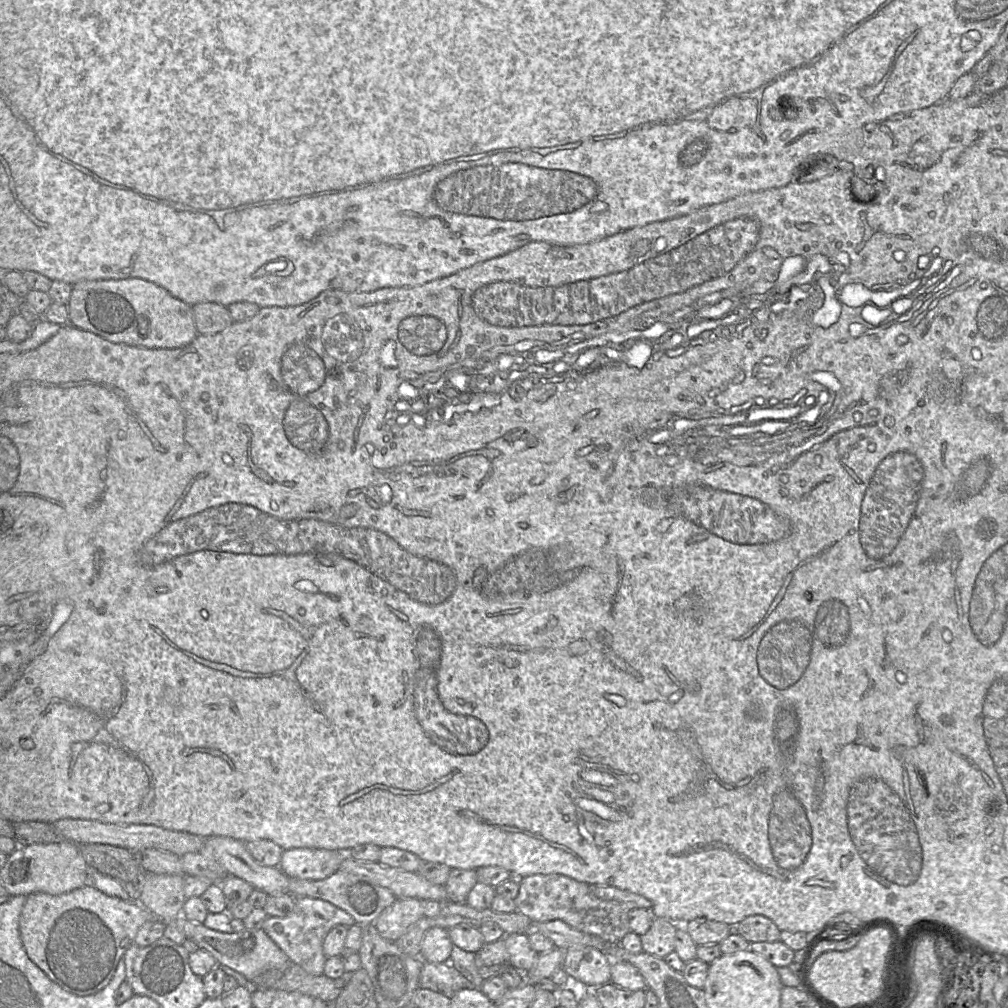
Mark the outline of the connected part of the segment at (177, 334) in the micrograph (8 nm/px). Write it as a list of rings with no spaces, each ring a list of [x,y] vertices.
[[[142,278],[83,280],[72,285],[68,324],[113,342],[146,348],[178,348],[198,335],[192,306]]]

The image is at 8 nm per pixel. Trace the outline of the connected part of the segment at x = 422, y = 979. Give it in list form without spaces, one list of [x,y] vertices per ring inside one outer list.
[[[424,961],[419,977],[419,987],[431,989],[452,998],[456,992],[471,987],[471,984],[450,962]]]

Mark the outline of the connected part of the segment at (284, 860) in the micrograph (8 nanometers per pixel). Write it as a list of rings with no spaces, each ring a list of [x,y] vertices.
[[[293,848],[283,850],[278,867],[289,878],[322,880],[339,870],[350,850]]]

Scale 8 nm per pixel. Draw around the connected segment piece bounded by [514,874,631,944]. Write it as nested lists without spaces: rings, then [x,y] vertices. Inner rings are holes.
[[[536,874],[516,879],[519,881],[519,893],[514,900],[517,911],[532,921],[560,920],[576,930],[613,944],[620,944],[623,937],[631,931],[629,909],[619,902],[598,898],[587,883],[560,874]]]

